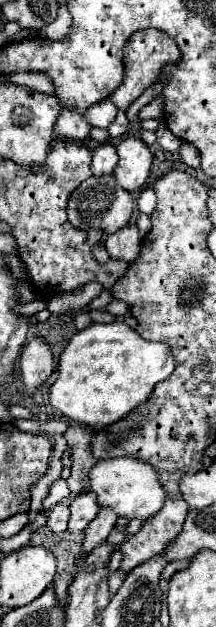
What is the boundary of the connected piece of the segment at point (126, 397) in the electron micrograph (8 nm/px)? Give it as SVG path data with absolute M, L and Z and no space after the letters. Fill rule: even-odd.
M93 322L85 330L79 330L65 346L59 358L59 378L51 386L49 404L63 414L65 418L89 426L89 428L103 428L133 412L141 402L145 402L153 390L153 386L165 380L175 368L173 354L167 344L151 342L141 338L133 328L125 322L111 322L111 324L97 324Z

